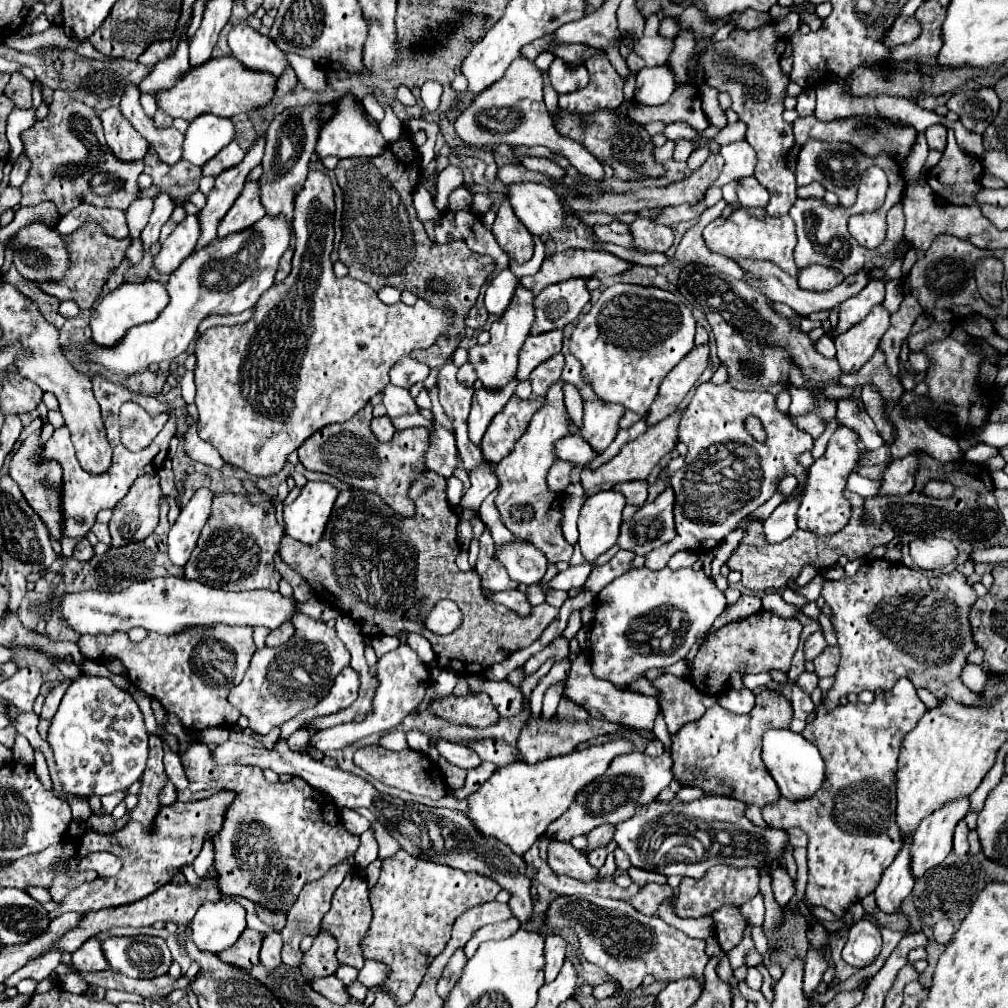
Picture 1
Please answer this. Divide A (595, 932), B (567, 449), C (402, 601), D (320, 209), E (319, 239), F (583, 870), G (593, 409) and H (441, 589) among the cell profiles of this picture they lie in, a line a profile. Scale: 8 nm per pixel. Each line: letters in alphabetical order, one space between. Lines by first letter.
A
B
C H
D E
F
G

